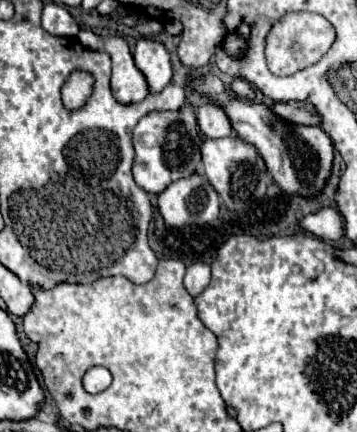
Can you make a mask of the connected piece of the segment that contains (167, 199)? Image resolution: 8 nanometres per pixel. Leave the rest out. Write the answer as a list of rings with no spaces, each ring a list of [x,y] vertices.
[[[192,175],[190,179],[174,181],[160,193],[158,209],[168,227],[206,225],[218,219],[220,197],[204,177]]]

